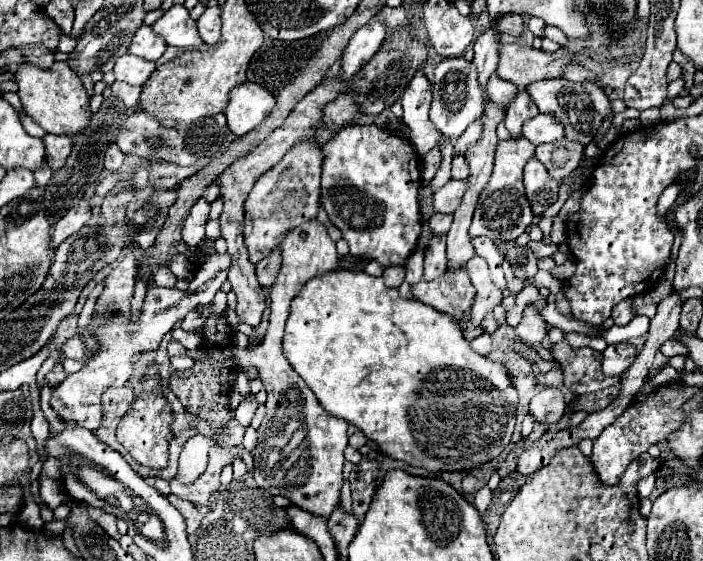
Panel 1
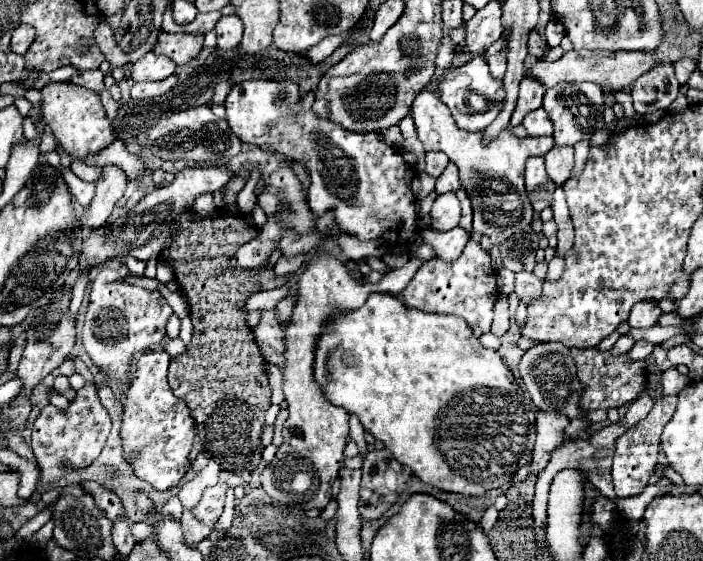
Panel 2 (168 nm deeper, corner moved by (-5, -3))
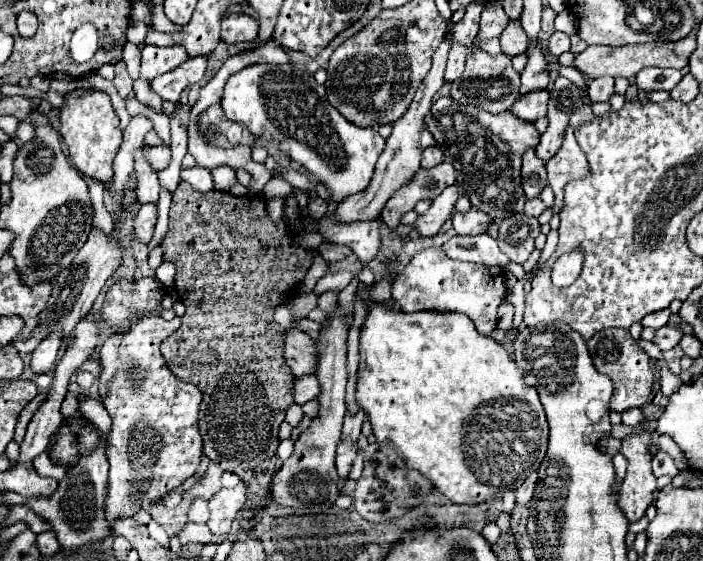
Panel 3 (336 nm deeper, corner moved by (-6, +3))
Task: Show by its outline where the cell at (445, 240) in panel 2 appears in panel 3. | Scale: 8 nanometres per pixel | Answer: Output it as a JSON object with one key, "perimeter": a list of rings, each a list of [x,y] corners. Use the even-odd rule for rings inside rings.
{"perimeter":[[[471,208],[465,214],[453,214],[453,228],[457,234],[483,234],[487,232],[489,224],[493,224],[493,218],[477,208]]]}

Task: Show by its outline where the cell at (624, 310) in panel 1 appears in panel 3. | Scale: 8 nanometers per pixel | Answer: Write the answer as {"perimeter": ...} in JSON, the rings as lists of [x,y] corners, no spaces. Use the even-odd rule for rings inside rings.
{"perimeter":[[[667,308],[667,310],[661,310],[661,312],[653,312],[653,314],[645,316],[645,320],[643,320],[641,324],[643,324],[643,326],[651,326],[651,328],[663,328],[663,326],[667,324],[669,316],[671,316],[671,310]]]}

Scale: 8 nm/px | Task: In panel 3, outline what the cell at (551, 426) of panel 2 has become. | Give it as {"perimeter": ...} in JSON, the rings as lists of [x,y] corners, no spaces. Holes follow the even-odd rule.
{"perimeter":[[[529,476],[527,482],[523,482],[523,486],[519,486],[515,490],[515,502],[517,504],[527,504],[531,500],[533,490],[535,490],[535,480],[537,480],[537,476]]]}

